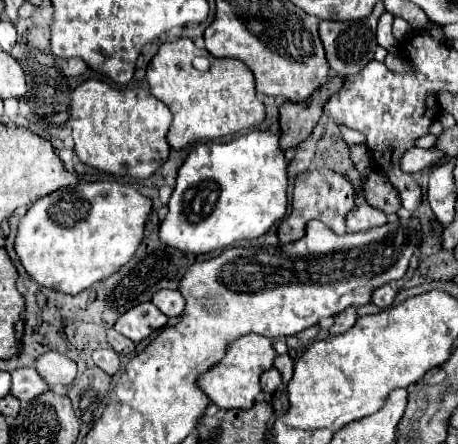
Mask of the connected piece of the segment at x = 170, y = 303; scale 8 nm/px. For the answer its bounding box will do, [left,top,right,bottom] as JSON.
[153,289,185,317]

